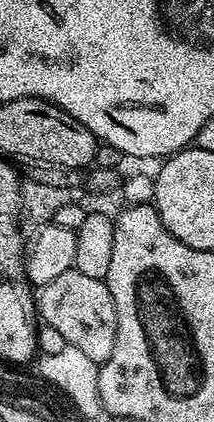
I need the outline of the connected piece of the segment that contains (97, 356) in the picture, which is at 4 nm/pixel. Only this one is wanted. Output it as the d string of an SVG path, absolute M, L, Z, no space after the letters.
M69 268L60 274L60 278L48 282L41 288L36 296L36 307L42 324L54 327L66 339L69 347L88 354L88 358L92 358L94 364L101 366L112 354L112 348L116 346L116 306L112 302L112 294L105 280L87 278L80 271Z

